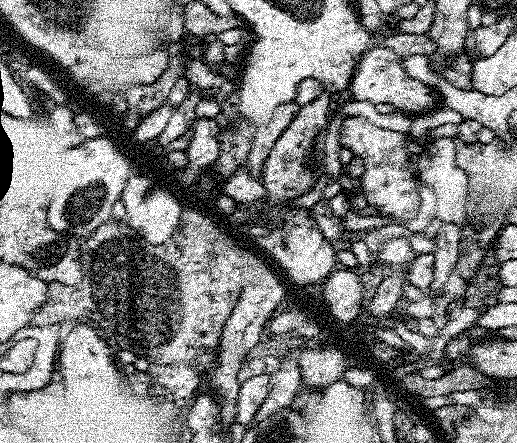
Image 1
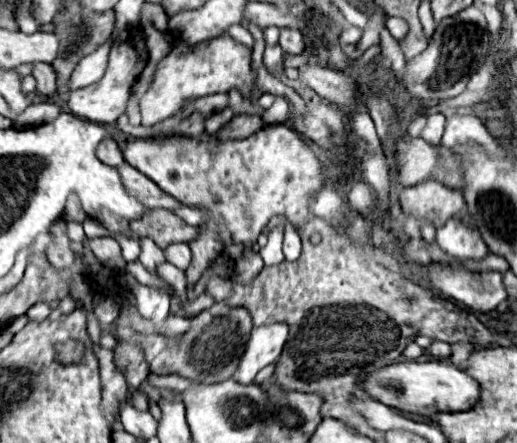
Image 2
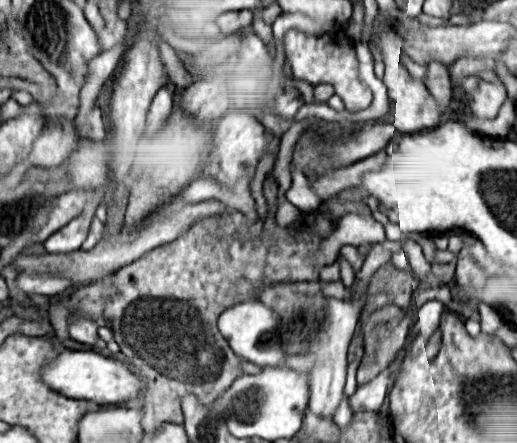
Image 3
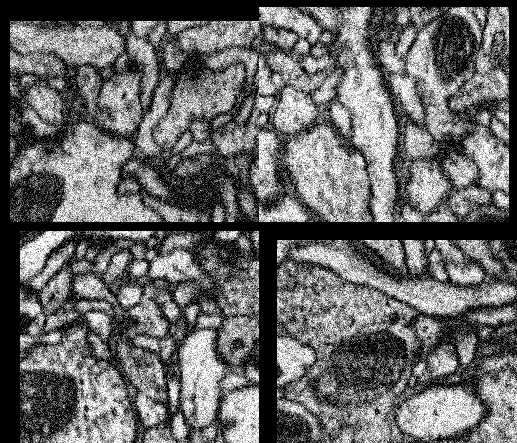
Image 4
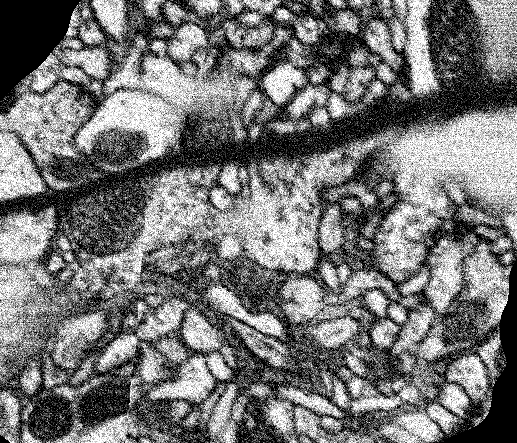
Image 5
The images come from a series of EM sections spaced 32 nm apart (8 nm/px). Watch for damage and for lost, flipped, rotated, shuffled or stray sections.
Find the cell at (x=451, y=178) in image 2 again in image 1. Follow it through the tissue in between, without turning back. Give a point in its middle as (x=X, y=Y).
(x=307, y=401)

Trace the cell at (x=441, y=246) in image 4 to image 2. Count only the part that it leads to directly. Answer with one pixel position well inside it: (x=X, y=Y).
(x=461, y=239)

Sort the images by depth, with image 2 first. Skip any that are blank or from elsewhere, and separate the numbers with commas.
2, 5, 1, 3, 4

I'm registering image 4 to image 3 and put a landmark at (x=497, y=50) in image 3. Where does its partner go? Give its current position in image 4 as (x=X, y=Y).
(x=17, y=51)

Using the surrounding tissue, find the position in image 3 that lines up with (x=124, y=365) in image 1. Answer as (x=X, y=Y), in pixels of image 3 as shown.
(x=104, y=347)

